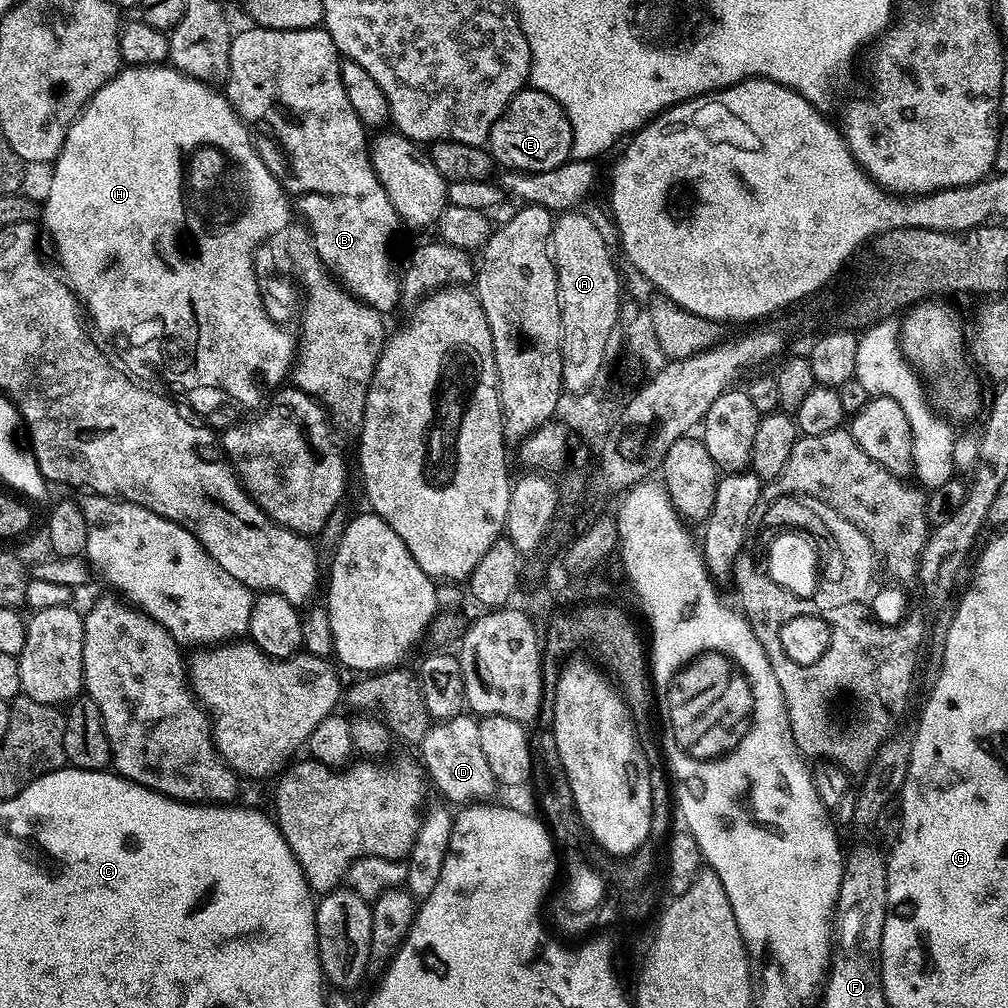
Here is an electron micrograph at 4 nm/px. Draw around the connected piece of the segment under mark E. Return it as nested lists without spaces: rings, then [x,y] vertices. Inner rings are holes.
[[[534,87],[516,95],[491,128],[487,147],[492,158],[508,170],[545,172],[568,162],[572,153],[573,132],[561,104]]]

